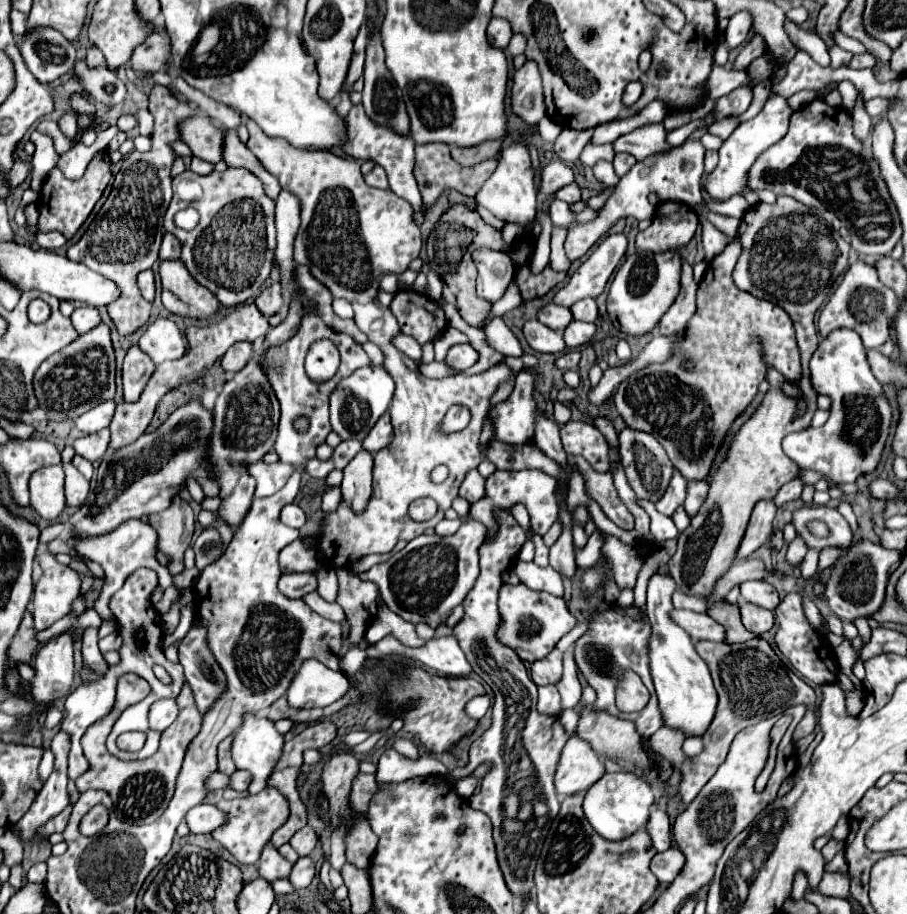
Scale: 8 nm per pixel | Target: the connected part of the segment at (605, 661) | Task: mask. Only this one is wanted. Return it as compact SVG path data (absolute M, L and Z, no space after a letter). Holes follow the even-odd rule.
M608 610L608 612L592 612L590 614L588 630L574 644L574 660L576 660L576 666L582 672L582 676L586 678L586 682L596 690L596 702L592 704L592 710L596 710L596 712L600 710L600 712L608 712L608 714L618 716L618 718L632 720L634 726L636 726L636 732L642 738L648 738L658 728L662 728L662 718L660 718L658 700L649 667L650 658L648 658L648 652L650 652L650 634L652 634L652 626L648 622L634 622L630 618L620 616L614 610ZM628 670L632 670L632 672L640 676L643 683L648 686L651 695L648 704L646 704L646 708L640 710L640 712L636 712L636 714L624 714L614 704L616 686L622 680L624 672L628 672Z

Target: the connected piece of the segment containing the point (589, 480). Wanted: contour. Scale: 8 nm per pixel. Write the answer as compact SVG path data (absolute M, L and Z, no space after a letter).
M572 456L568 460L568 472L566 472L566 480L570 478L570 468L572 464L578 464L582 476L584 476L584 482L586 482L586 488L590 492L590 498L596 500L600 504L600 508L604 510L604 514L620 528L624 530L634 530L634 516L626 510L626 506L622 504L616 488L614 488L614 482L612 482L612 474L604 472L596 472L592 470L592 466L582 458L582 456Z

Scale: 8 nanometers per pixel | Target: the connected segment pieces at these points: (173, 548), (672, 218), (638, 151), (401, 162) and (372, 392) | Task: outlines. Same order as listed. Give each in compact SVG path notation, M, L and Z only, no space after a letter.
M174 496L168 510L150 514L150 526L158 532L158 548L164 556L168 556L168 570L172 576L184 572L182 556L190 541L196 525L196 516L188 502L180 496Z
M660 202L656 206L652 224L644 232L638 232L636 248L638 250L650 250L654 254L668 252L668 250L680 250L682 246L686 246L692 240L696 228L698 228L698 214L694 212L692 206L678 204L678 202Z
M662 124L638 128L634 132L622 134L614 142L614 152L630 152L632 156L636 156L638 162L642 162L648 156L662 154L666 150L670 150L670 144L666 142L666 130Z
M354 104L352 110L346 116L346 128L348 128L348 142L346 148L342 148L346 154L350 154L356 160L374 160L376 164L380 164L386 174L388 174L388 182L390 182L390 190L398 196L402 196L404 200L408 200L414 208L414 222L422 224L422 212L420 212L420 192L416 186L416 178L414 178L414 140L410 136L402 136L396 134L394 130L390 130L388 126L382 126L374 120L370 120L364 112L362 104Z
M366 366L366 368L356 370L350 378L344 378L330 396L330 424L332 424L332 430L342 440L364 440L368 436L370 428L376 424L376 420L388 410L392 394L394 394L394 380L386 374L384 366Z

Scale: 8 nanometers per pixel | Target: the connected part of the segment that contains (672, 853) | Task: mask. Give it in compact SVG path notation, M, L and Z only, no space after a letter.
M670 848L670 850L660 852L660 854L656 854L656 856L652 858L650 870L652 870L652 874L654 874L660 882L672 884L674 878L682 872L684 864L686 864L684 854L682 854L678 848Z

